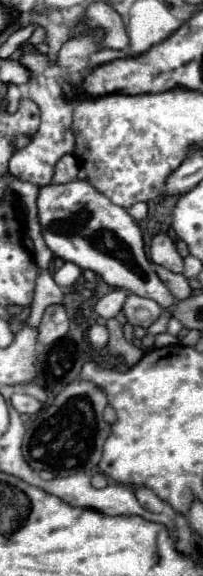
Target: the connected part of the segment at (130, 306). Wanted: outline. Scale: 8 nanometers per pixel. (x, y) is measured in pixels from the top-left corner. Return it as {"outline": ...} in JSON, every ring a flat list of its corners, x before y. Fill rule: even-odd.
{"outline":[[129,295,123,305,123,313,133,327,147,329,161,315,161,307,157,307,157,303,153,303,151,299]]}

